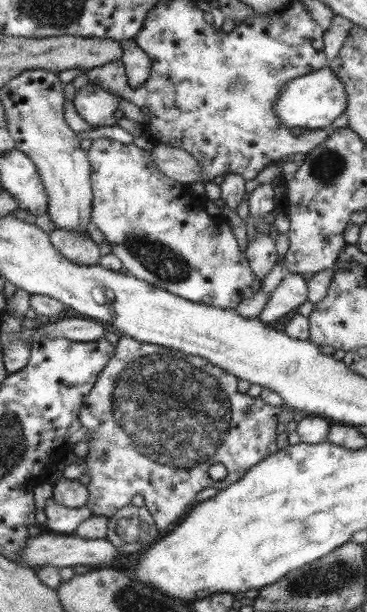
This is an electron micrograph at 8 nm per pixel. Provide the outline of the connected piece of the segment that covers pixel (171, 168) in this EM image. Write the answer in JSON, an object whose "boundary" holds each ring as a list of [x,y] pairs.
{"boundary":[[[154,144],[150,154],[162,176],[168,176],[170,180],[184,186],[190,186],[194,182],[202,184],[202,170],[198,166],[198,160],[194,160],[186,150],[168,144]]]}

